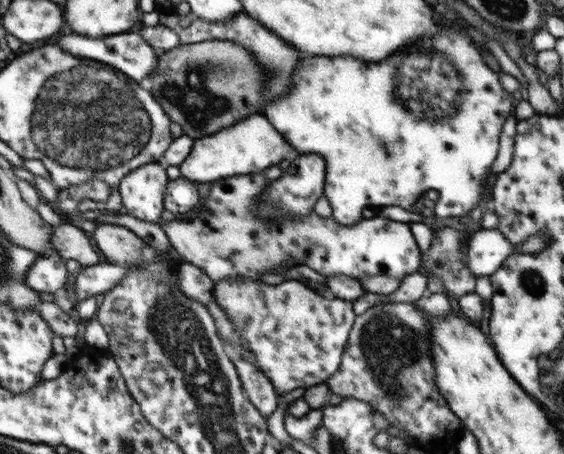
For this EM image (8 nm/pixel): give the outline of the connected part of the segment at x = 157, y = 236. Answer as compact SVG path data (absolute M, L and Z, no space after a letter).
M104 212L98 216L97 222L125 226L135 232L143 242L147 242L157 252L166 252L172 248L165 231L155 222L145 222L145 220L139 220L139 218L135 218L130 214L123 215L110 212Z

